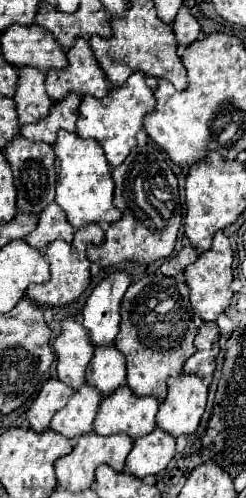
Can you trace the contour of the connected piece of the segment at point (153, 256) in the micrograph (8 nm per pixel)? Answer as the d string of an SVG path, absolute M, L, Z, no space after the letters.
M135 147L119 167L111 169L111 177L115 181L113 203L123 215L119 221L109 223L101 245L91 243L87 247L89 261L99 263L101 267L121 265L123 261L151 263L157 259L171 257L173 253L183 217L177 177L173 173L171 159L167 157L167 153L161 147L151 151L153 153L141 153L141 149Z

